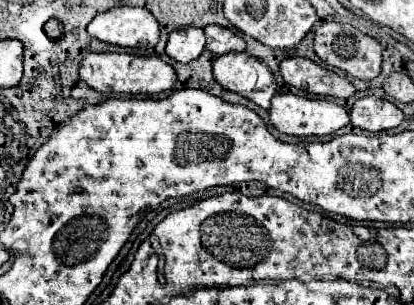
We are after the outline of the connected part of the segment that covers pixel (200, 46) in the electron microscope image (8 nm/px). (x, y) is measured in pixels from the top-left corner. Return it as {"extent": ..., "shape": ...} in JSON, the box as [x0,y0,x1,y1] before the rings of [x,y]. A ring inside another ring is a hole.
{"extent":[165,28,205,64],"shape":[[[183,28],[171,32],[165,48],[167,56],[183,64],[197,60],[203,50],[205,50],[205,34],[201,28]]]}

